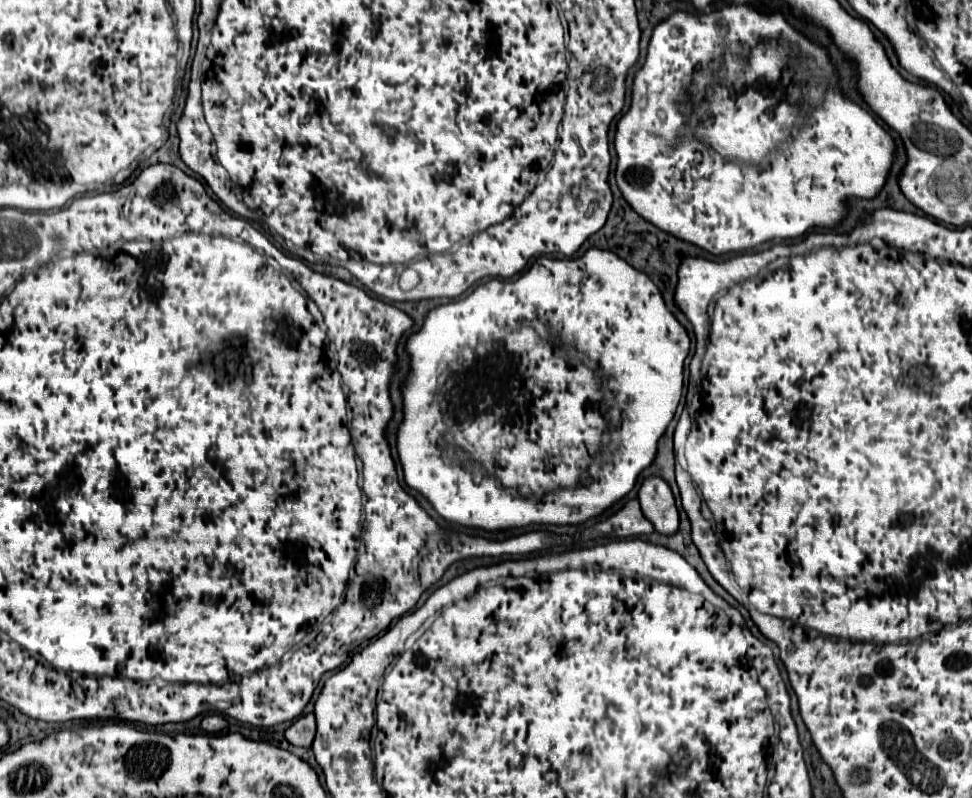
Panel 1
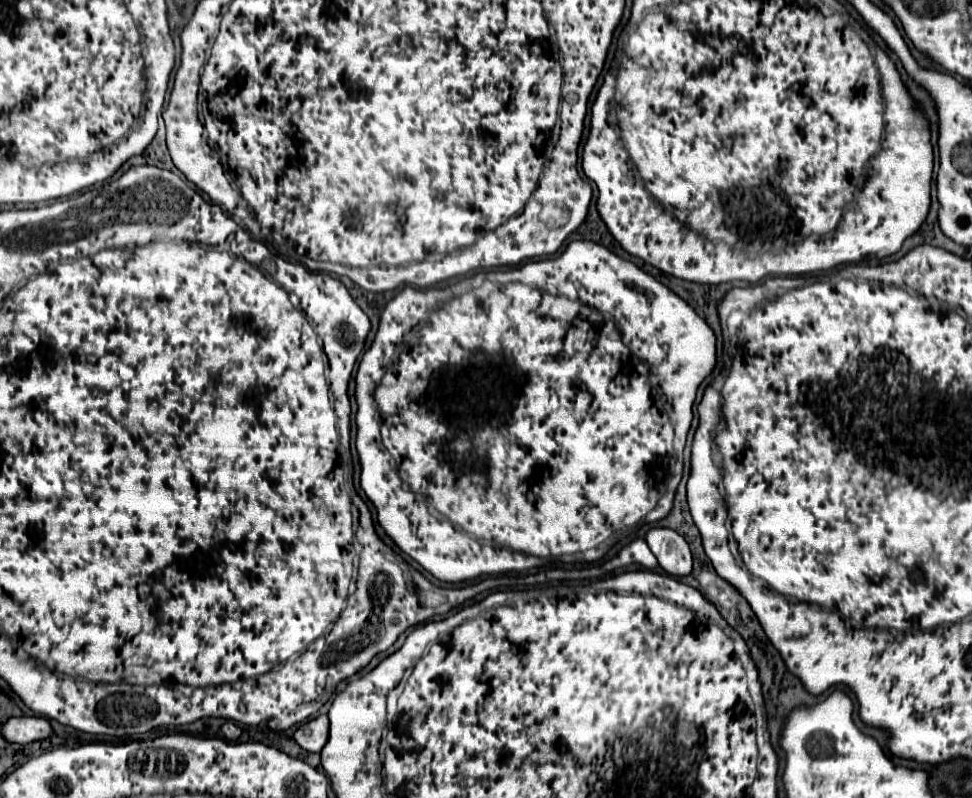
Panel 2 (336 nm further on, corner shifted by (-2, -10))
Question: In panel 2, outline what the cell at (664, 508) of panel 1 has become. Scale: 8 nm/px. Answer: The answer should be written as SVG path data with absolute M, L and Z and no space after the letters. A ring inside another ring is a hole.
M653 528L645 536L651 552L657 556L659 566L671 576L691 574L693 558L683 536L669 528Z

